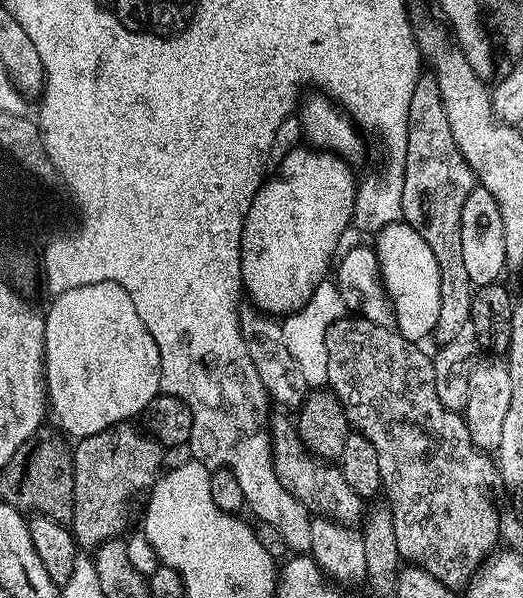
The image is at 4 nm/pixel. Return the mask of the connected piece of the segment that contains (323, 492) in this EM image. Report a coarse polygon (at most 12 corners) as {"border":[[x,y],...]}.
{"border":[[271,415],[284,490],[315,517],[361,521],[339,465],[310,455],[291,417]]}

